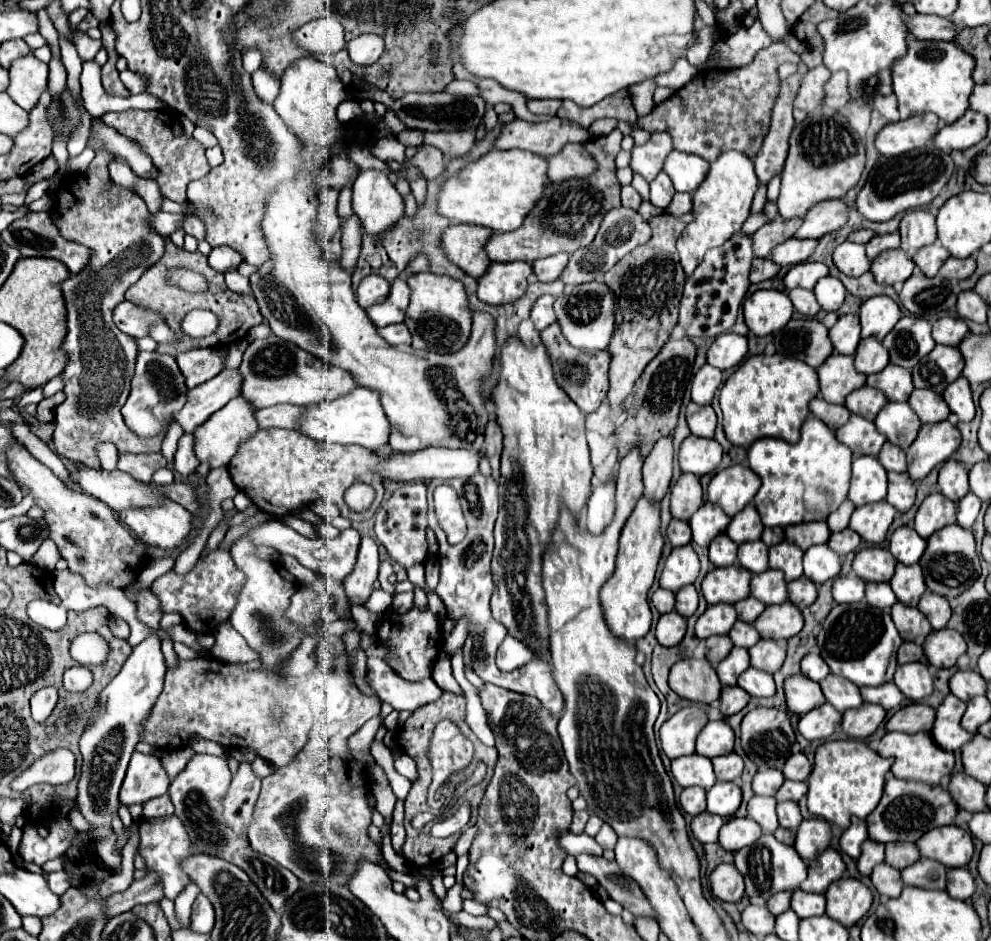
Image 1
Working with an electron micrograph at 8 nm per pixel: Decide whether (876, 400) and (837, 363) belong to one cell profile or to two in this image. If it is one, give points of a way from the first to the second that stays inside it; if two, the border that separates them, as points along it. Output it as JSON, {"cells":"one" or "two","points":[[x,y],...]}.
{"cells":"two","points":[[845,405],[845,399],[850,392],[854,392],[854,390],[858,390],[858,388],[866,385]]}

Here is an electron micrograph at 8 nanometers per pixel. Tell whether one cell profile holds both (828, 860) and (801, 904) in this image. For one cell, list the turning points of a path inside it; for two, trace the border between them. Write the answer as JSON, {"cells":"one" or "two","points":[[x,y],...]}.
{"cells":"two","points":[[799,889],[809,893],[825,893]]}

